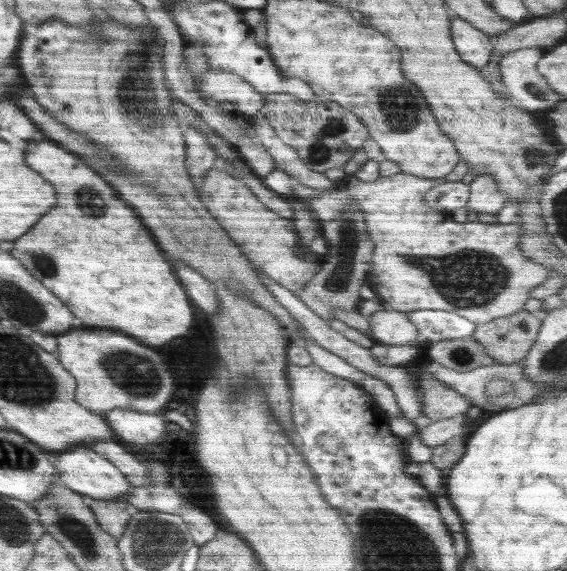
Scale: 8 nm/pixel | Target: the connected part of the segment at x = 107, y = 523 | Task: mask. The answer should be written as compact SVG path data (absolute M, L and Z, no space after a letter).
M82 495L84 503L94 512L99 526L111 536L117 537L125 532L126 524L137 509L125 501L97 500L87 495Z

